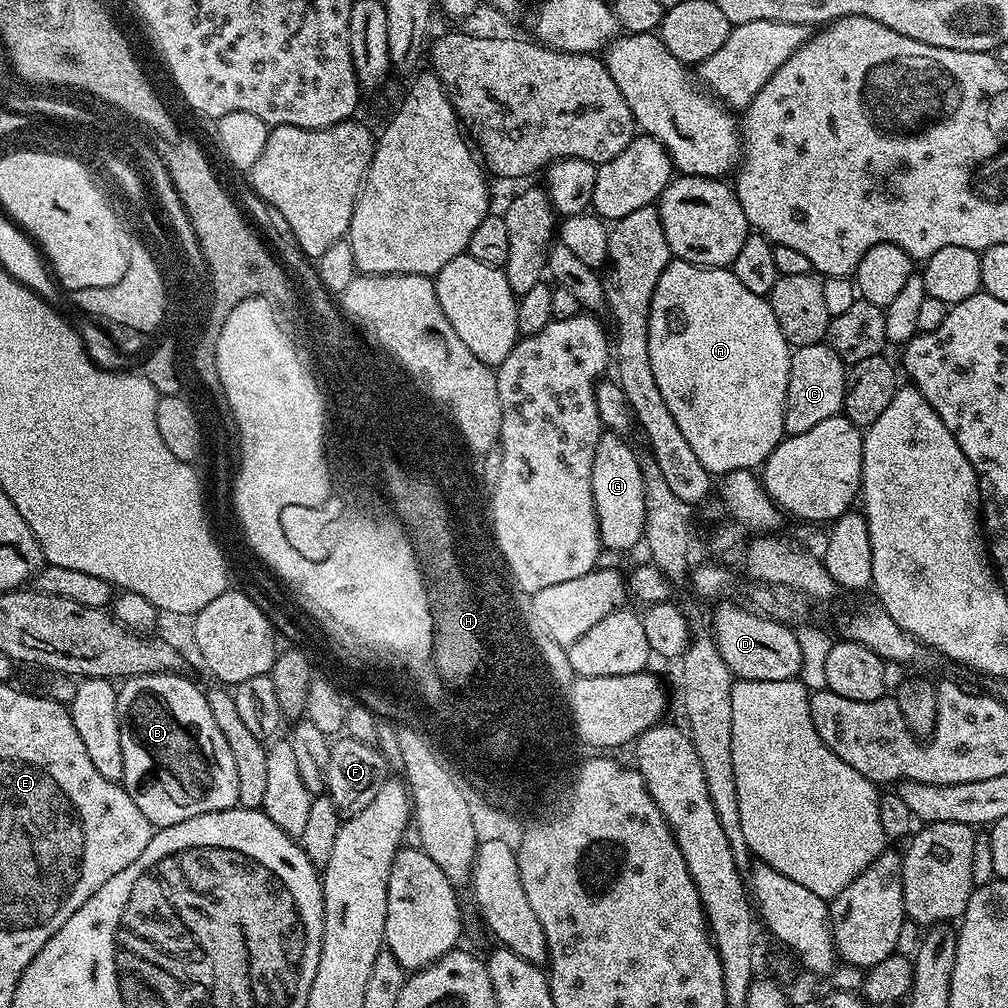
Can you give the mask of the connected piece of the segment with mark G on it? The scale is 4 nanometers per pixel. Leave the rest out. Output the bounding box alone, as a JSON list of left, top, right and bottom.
[592,431,646,552]

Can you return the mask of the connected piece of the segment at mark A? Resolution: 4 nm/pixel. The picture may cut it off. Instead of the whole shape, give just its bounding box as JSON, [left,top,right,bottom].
[648,258,792,474]

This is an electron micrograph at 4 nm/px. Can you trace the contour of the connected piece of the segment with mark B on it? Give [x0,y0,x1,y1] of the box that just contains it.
[116,672,238,829]

